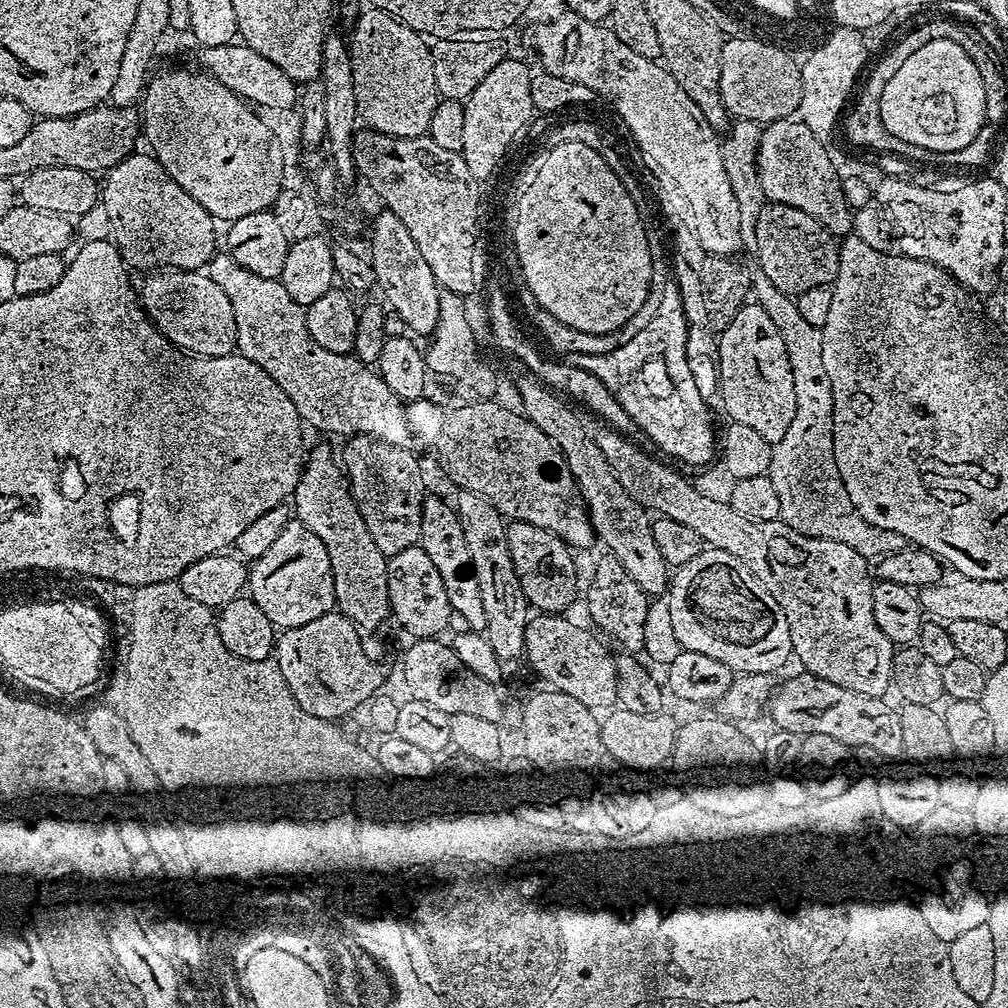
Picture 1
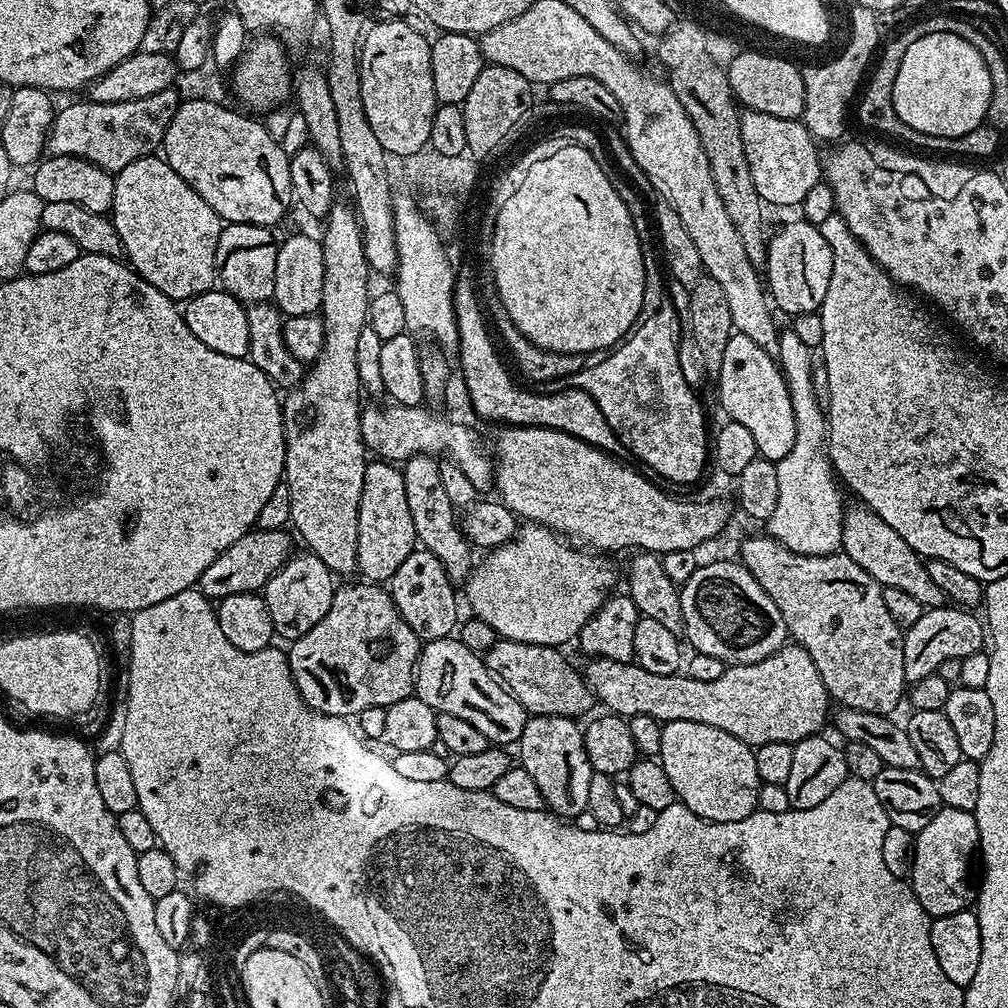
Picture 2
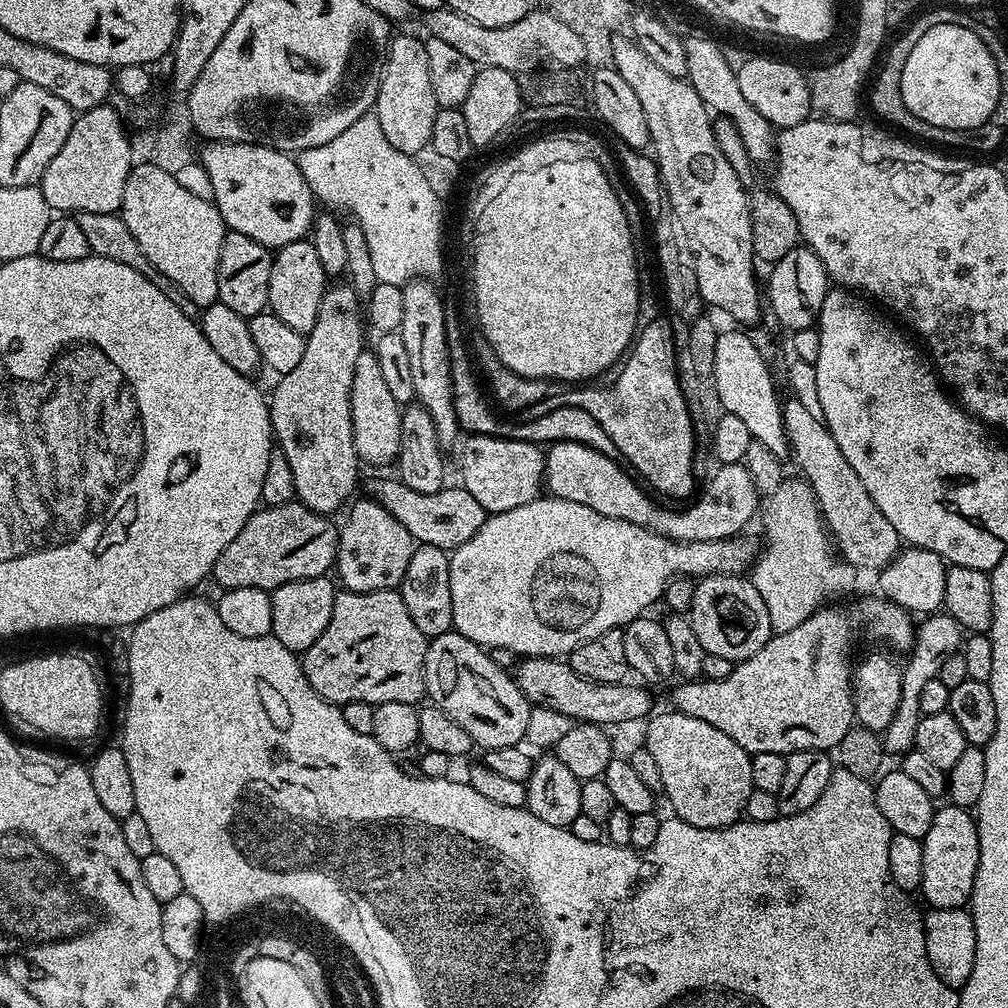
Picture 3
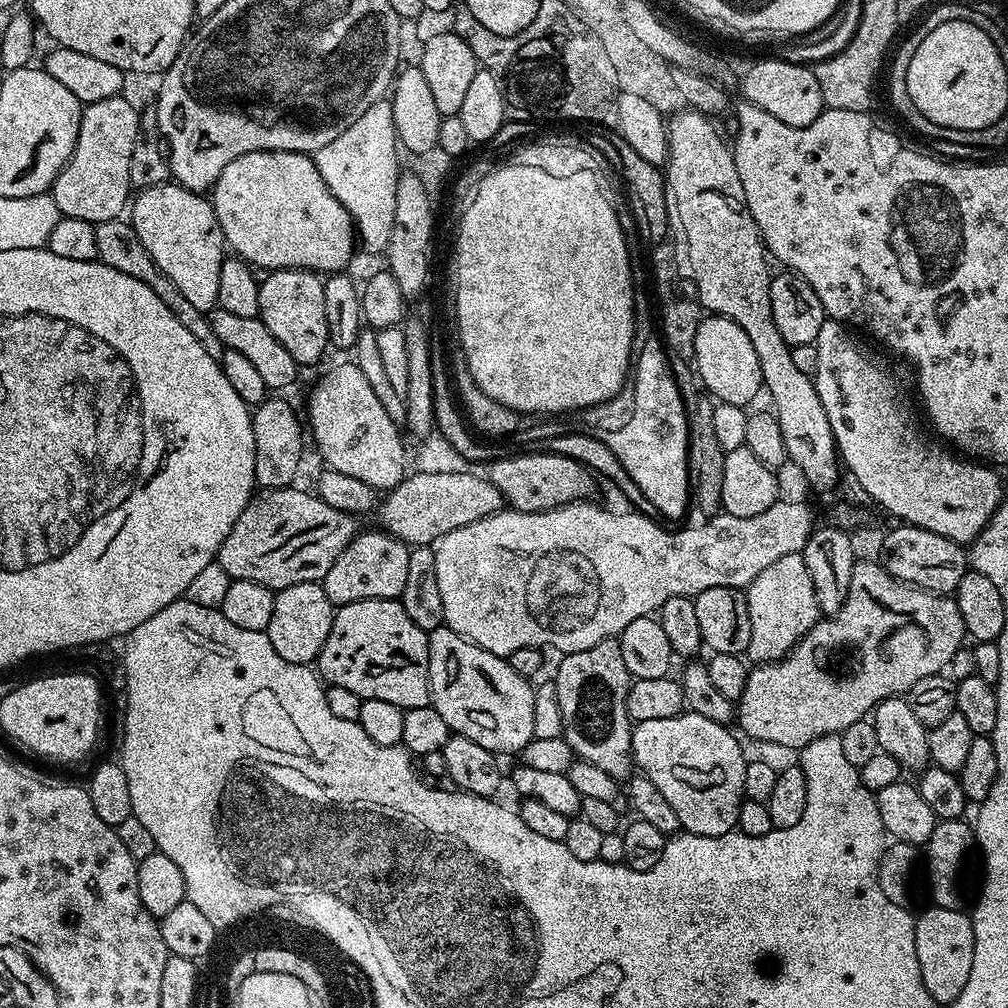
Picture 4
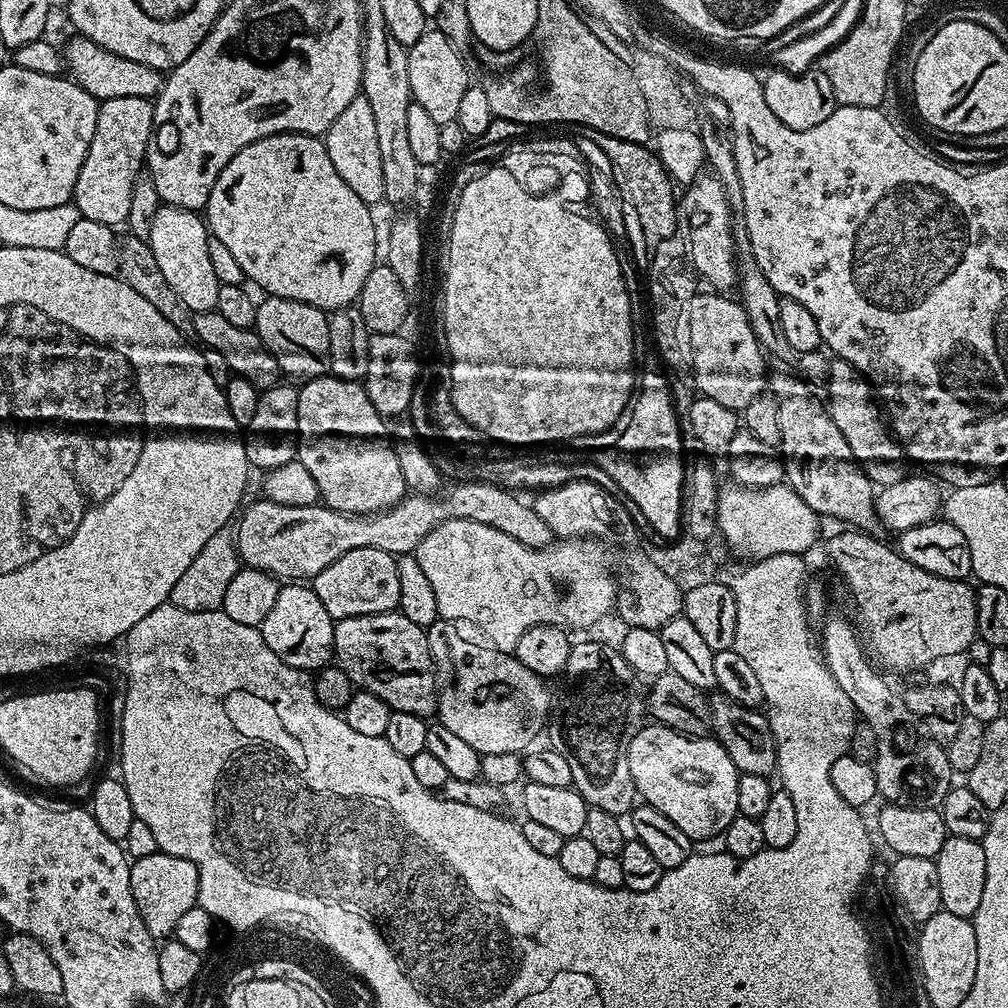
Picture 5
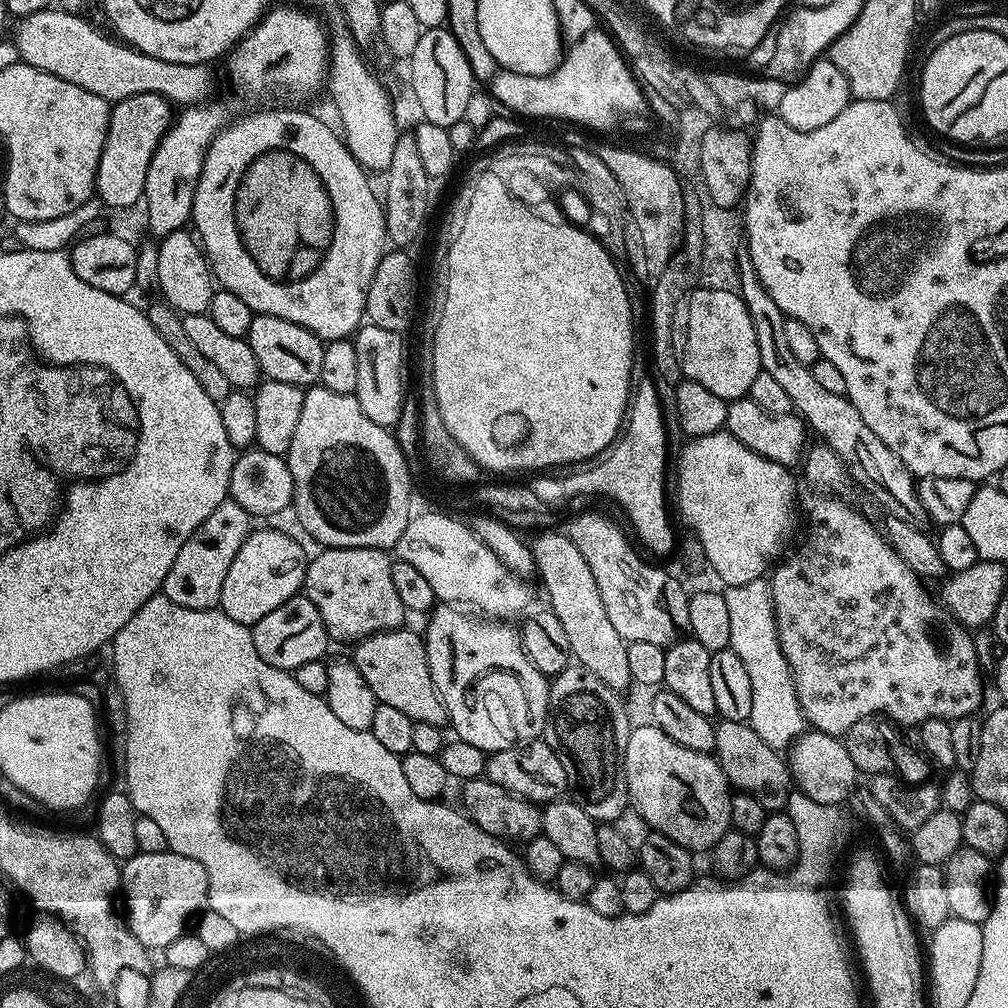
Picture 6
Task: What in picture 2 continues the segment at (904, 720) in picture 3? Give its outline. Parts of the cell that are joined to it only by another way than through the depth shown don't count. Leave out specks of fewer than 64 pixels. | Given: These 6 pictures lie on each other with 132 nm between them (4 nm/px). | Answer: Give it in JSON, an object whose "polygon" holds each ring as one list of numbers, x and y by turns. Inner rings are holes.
{"polygon":[[959,606,925,607,922,618,918,618,918,622,914,622,914,626,910,626,904,632,902,666,905,681,909,685,914,685,922,678,936,675,938,666,942,666,946,658,961,660,981,651,986,644,986,624,976,615,975,611]]}

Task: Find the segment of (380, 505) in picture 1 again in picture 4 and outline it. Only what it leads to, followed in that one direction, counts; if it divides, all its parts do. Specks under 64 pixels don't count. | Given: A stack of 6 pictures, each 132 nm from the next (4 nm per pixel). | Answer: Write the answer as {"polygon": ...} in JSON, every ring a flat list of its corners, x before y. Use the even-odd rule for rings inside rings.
{"polygon":[[383,530,375,531,361,531,356,535,324,575,322,583,333,605,363,600,394,600,402,594,406,586,406,573,410,570,409,545]]}

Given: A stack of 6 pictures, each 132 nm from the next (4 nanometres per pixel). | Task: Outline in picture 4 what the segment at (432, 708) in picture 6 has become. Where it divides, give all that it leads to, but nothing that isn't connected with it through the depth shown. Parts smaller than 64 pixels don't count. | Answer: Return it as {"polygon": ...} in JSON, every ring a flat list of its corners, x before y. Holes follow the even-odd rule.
{"polygon":[[399,599,342,604,332,617,330,634,318,657,318,672,329,685,346,687,362,700,394,702,405,710,426,708,430,704,428,637,429,633,410,622]]}

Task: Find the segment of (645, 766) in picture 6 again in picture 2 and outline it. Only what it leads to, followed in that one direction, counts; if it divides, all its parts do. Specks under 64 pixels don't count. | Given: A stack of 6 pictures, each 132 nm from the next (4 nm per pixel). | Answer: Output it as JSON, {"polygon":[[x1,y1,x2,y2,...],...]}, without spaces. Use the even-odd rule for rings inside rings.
{"polygon":[[667,721,662,727,662,746,658,757,661,766,674,786,679,803,686,805,694,814,710,822,738,822,745,820,757,811,758,790,761,783,758,778,755,751,742,743,734,734,726,734,718,726,702,726,702,722]]}

